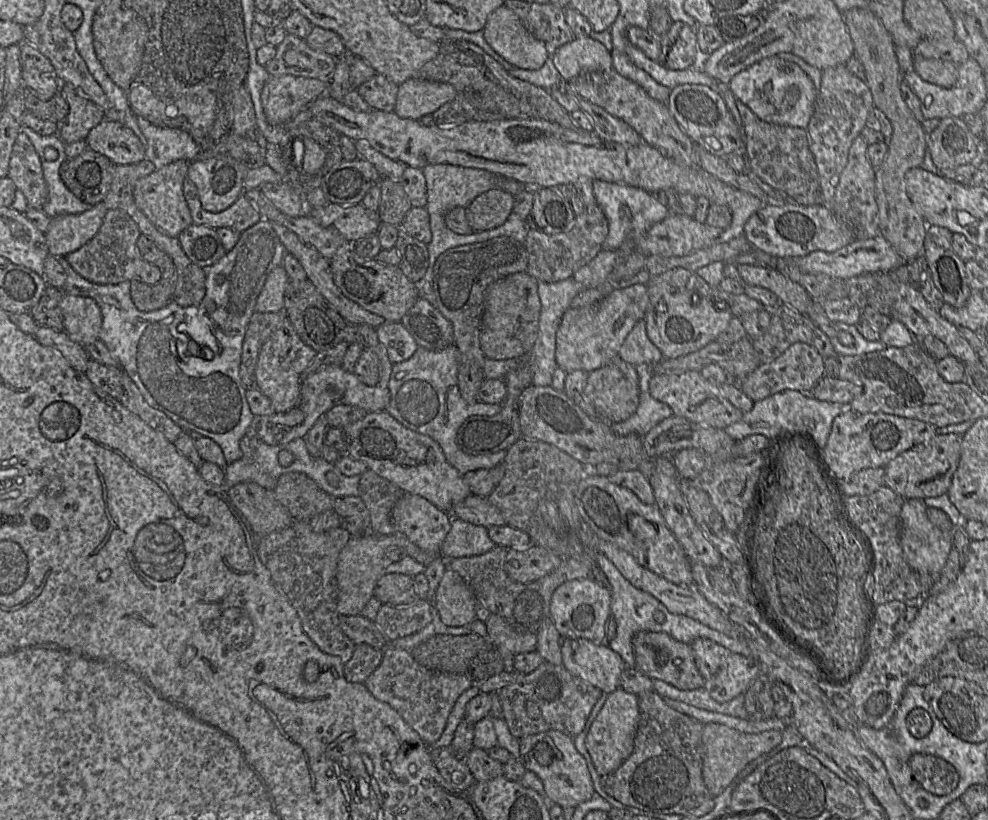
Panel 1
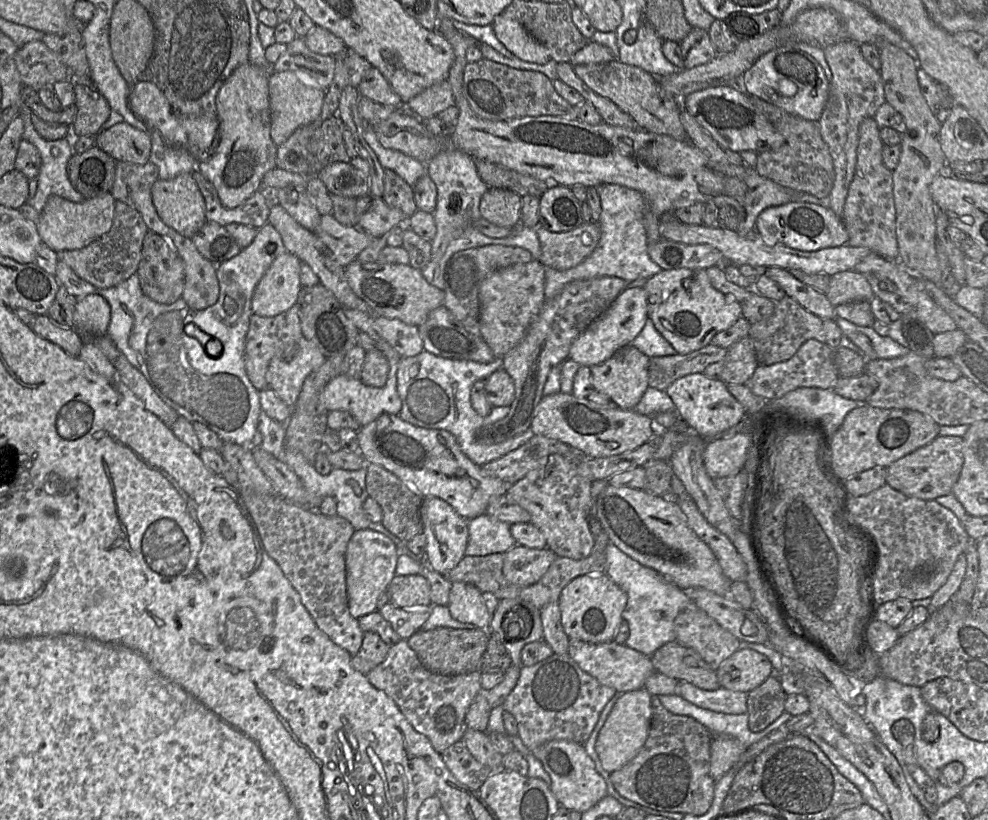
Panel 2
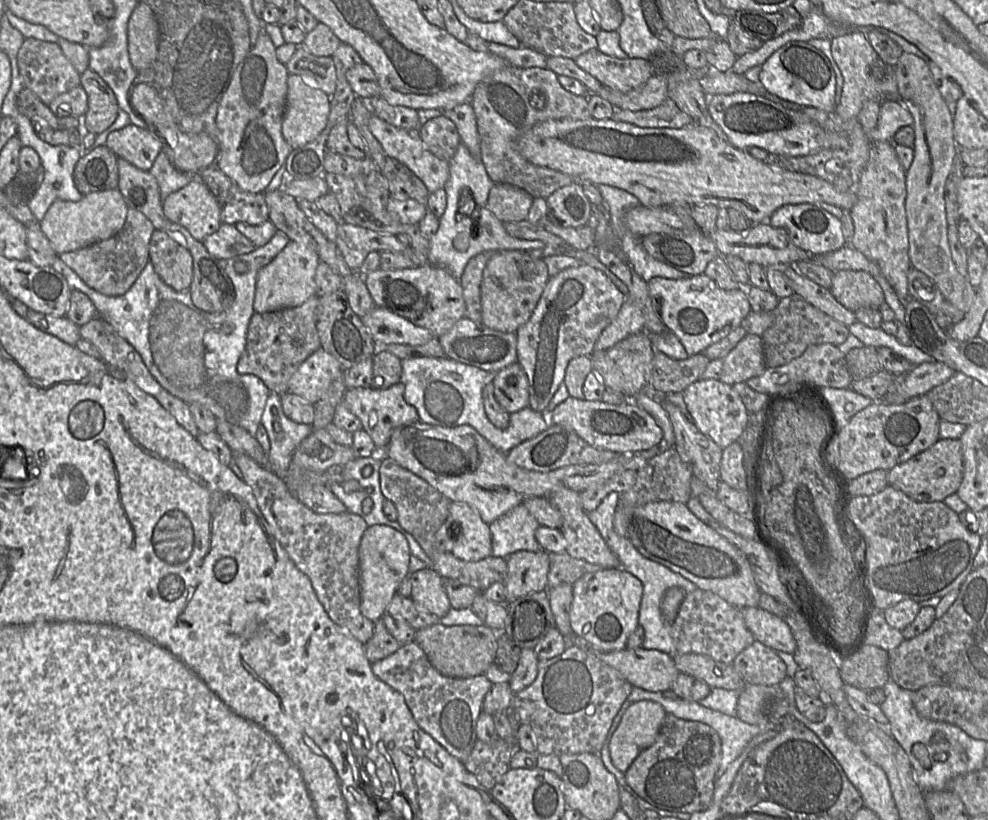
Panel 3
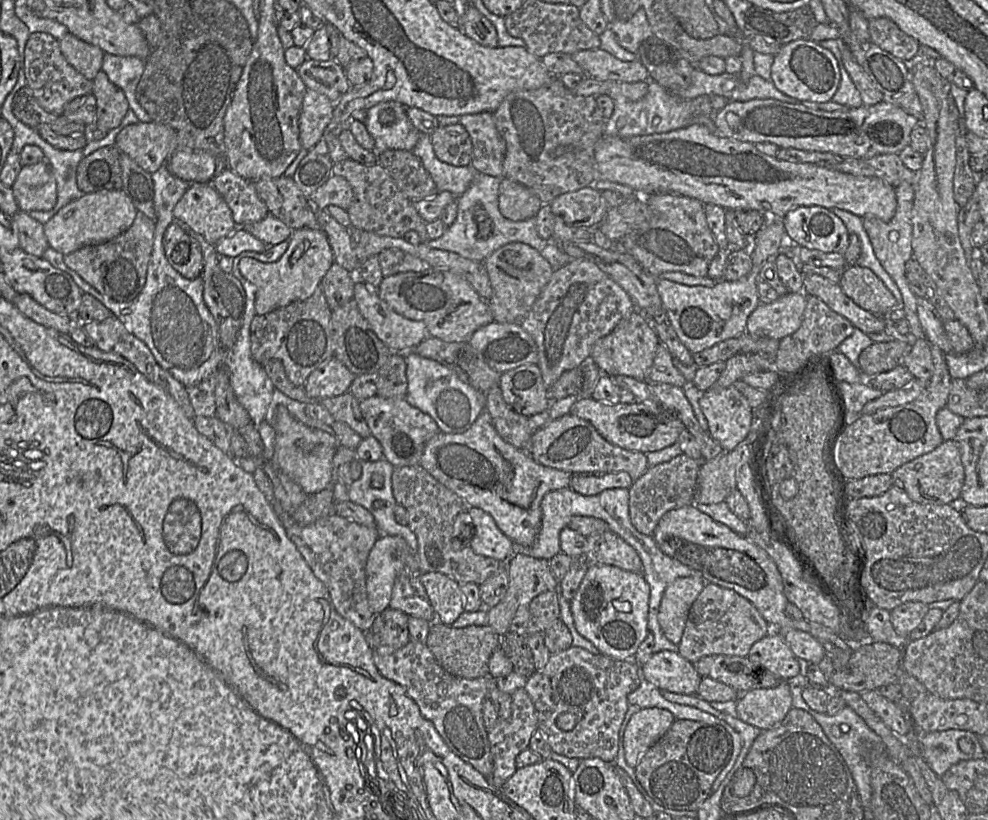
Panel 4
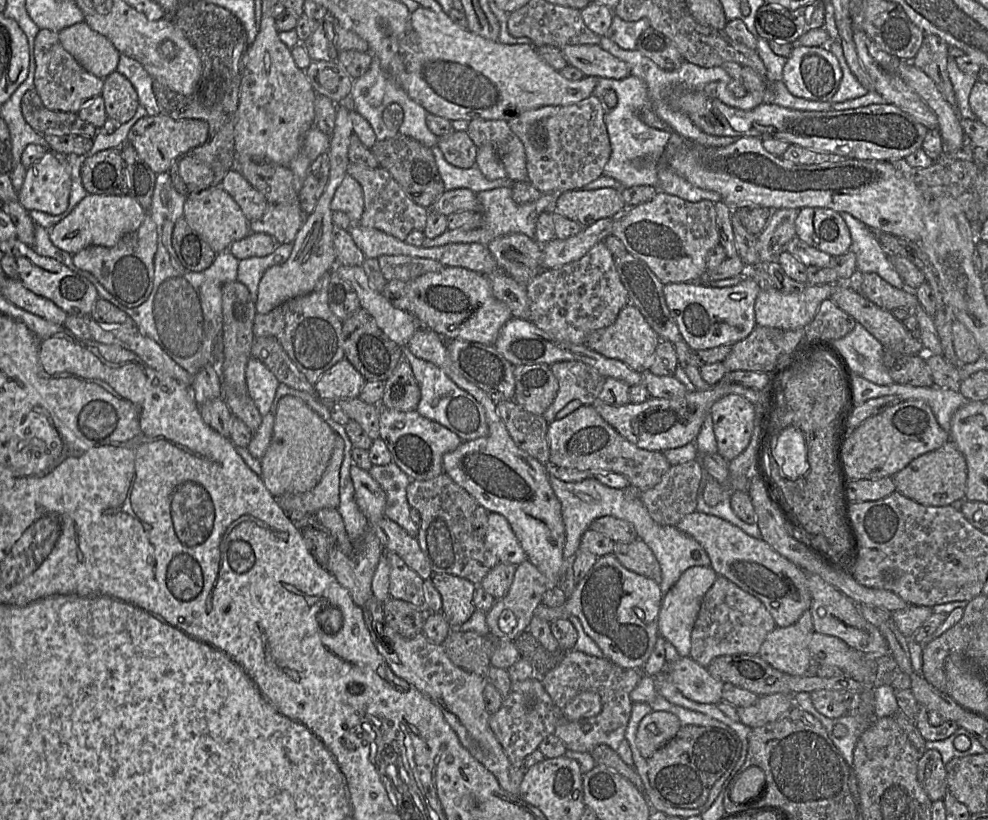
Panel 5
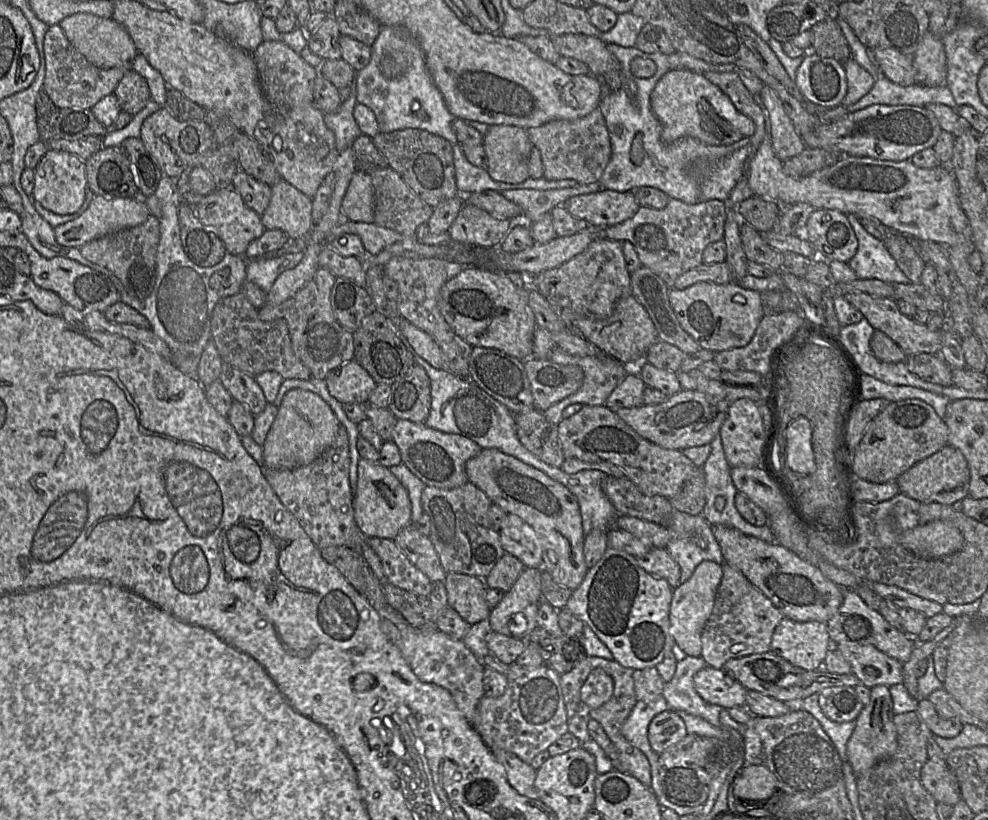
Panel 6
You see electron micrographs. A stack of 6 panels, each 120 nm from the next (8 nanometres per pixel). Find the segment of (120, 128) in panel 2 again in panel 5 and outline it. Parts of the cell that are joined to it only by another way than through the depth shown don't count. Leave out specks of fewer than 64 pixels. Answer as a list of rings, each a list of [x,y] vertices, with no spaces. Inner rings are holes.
[[[159,113],[139,119],[128,132],[127,143],[135,148],[139,157],[156,174],[159,174],[169,172],[174,160],[203,145],[208,139],[208,131],[208,123],[203,120],[175,120]]]

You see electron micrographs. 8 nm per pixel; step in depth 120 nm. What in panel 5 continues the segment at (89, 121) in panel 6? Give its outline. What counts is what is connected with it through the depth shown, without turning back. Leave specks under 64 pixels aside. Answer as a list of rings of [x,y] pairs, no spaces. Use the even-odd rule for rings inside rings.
[[[34,88],[23,95],[21,111],[25,121],[42,135],[57,133],[94,138],[98,133],[94,125],[80,119],[77,113],[47,109]]]

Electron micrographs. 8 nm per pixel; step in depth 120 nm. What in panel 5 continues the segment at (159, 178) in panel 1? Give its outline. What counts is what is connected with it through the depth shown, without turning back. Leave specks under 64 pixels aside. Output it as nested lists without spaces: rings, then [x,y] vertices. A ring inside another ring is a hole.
[[[212,186],[204,191],[192,191],[186,197],[183,217],[216,253],[228,250],[232,243],[251,233],[250,221],[236,201],[221,186]]]

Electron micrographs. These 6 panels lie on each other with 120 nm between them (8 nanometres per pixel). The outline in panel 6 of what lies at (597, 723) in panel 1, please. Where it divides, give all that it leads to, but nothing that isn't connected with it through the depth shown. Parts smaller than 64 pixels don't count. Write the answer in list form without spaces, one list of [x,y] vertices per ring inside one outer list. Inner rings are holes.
[[[671,710],[657,714],[648,727],[649,743],[658,754],[681,741],[687,734],[683,719]]]

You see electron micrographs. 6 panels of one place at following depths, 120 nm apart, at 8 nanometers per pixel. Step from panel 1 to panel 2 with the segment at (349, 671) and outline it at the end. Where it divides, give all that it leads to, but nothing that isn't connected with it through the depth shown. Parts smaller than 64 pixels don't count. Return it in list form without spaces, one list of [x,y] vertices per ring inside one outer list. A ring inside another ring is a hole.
[[[366,632],[361,648],[351,659],[351,666],[366,675],[386,659],[390,647],[377,633]]]

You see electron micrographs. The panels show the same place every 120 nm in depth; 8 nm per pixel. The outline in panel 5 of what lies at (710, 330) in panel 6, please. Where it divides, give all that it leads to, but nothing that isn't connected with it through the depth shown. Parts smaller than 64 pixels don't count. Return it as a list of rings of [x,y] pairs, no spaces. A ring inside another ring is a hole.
[[[746,273],[738,284],[724,288],[697,282],[669,283],[663,286],[667,307],[683,340],[692,351],[733,345],[745,339],[757,325],[754,307],[760,291],[757,282]]]

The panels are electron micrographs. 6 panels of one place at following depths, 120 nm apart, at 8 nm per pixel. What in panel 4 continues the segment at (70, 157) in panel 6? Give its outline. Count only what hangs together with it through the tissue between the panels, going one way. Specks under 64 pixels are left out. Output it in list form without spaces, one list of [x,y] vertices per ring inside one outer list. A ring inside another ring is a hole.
[[[46,160],[22,166],[11,186],[19,210],[48,211],[57,202],[56,180]]]

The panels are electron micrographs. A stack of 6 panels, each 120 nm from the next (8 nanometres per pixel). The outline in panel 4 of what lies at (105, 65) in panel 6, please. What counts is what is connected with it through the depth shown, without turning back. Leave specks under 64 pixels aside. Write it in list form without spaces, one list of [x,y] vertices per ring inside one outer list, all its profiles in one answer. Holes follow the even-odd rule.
[[[69,32],[59,40],[59,44],[66,61],[86,79],[93,81],[102,68],[104,52]]]

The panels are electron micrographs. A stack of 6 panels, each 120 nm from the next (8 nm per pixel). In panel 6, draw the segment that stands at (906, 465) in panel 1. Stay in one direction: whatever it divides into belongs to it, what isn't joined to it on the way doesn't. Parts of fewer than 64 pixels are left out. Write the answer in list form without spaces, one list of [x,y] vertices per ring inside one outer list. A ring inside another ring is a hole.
[[[948,444],[931,456],[914,464],[902,473],[896,482],[901,493],[915,500],[952,505],[968,496],[970,469],[961,450]]]

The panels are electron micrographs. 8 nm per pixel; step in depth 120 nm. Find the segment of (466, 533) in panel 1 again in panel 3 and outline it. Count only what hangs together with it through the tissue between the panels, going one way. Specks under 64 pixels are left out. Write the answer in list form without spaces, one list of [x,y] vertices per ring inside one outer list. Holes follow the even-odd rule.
[[[520,504],[489,524],[492,537],[491,556],[507,558],[520,551],[541,551],[535,538],[539,522]]]

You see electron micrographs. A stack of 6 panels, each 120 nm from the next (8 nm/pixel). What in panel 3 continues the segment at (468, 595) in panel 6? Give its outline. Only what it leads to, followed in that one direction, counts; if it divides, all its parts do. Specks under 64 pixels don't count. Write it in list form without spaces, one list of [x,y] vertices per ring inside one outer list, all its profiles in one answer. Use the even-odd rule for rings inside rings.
[[[432,568],[409,573],[412,601],[423,610],[442,618],[451,609],[444,589],[444,579]]]

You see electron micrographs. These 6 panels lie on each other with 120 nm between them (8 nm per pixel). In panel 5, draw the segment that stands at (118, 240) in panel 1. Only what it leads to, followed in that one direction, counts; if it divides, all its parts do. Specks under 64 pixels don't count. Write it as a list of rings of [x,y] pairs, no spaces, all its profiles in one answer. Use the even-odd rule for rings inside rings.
[[[147,213],[140,227],[125,234],[114,246],[88,246],[72,255],[72,260],[75,266],[93,274],[119,302],[137,307],[148,299],[153,287],[157,239],[156,224]]]

